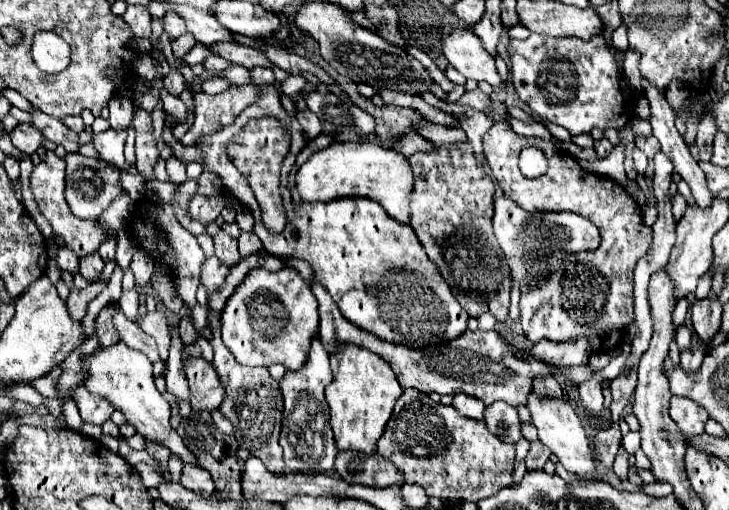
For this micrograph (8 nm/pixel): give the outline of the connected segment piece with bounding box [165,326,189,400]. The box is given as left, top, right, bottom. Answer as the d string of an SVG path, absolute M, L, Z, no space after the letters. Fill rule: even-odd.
M173 326L171 328L171 348L169 348L169 360L167 360L167 376L165 376L165 382L167 382L167 392L177 396L177 398L183 398L187 400L189 398L189 386L187 386L187 378L185 378L185 372L183 372L183 362L181 362L181 354L183 354L183 340L179 336L179 330Z

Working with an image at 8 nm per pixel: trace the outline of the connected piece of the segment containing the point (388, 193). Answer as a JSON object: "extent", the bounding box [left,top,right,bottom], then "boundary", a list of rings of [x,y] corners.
{"extent":[297,142,413,224],"boundary":[[[337,142],[315,152],[297,172],[297,190],[305,202],[331,202],[343,196],[363,196],[379,202],[399,224],[409,224],[409,194],[413,190],[413,172],[405,156],[385,150],[375,142]]]}

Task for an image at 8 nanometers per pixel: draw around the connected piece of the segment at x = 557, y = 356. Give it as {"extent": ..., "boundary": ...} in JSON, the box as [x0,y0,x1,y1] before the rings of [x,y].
{"extent":[527,338,593,366],"boundary":[[[585,338],[569,340],[569,342],[541,340],[527,354],[553,366],[579,366],[589,360],[593,350]]]}

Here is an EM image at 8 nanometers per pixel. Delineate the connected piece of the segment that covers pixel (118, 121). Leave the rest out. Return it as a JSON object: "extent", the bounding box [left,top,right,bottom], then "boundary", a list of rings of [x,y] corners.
{"extent":[107,98,133,130],"boundary":[[[123,98],[109,100],[109,118],[107,120],[113,130],[127,128],[131,118],[133,118],[133,102],[131,100],[123,100]]]}

